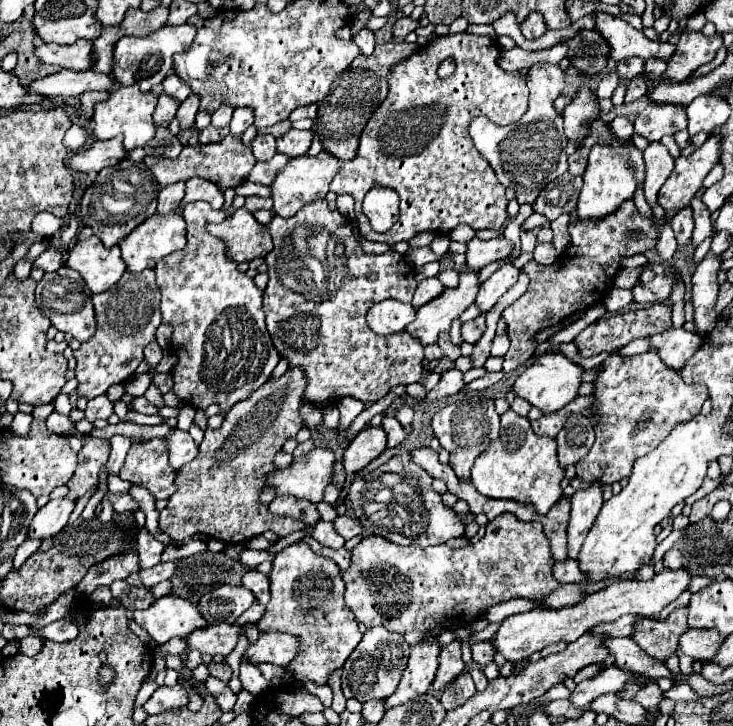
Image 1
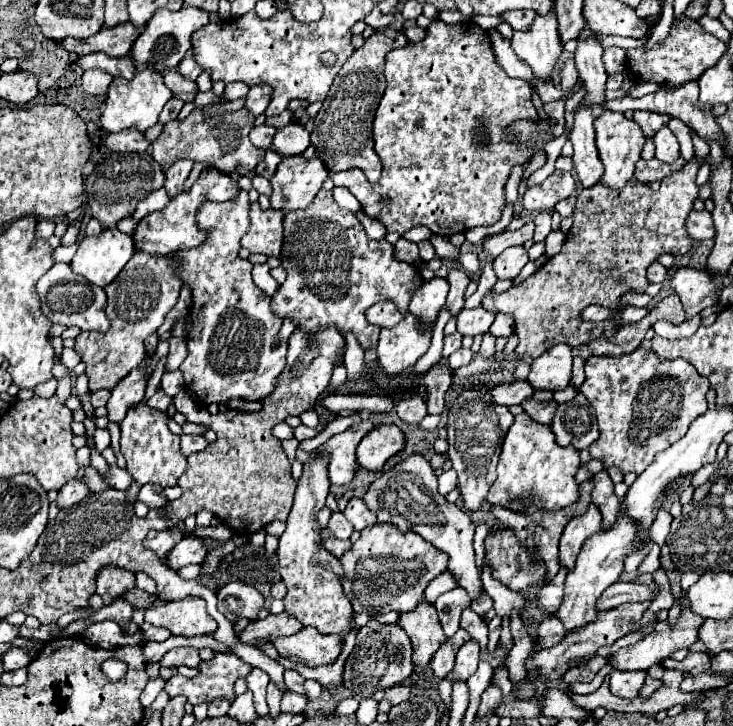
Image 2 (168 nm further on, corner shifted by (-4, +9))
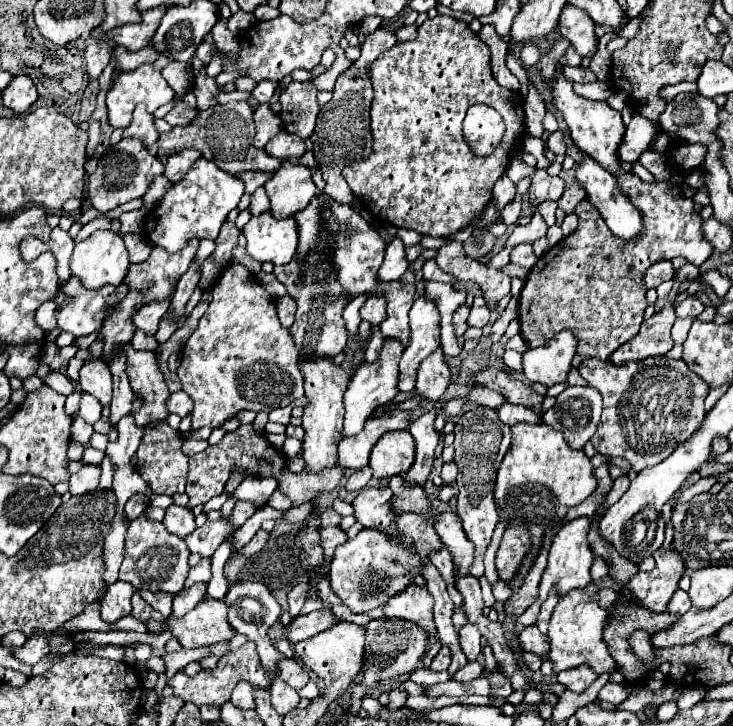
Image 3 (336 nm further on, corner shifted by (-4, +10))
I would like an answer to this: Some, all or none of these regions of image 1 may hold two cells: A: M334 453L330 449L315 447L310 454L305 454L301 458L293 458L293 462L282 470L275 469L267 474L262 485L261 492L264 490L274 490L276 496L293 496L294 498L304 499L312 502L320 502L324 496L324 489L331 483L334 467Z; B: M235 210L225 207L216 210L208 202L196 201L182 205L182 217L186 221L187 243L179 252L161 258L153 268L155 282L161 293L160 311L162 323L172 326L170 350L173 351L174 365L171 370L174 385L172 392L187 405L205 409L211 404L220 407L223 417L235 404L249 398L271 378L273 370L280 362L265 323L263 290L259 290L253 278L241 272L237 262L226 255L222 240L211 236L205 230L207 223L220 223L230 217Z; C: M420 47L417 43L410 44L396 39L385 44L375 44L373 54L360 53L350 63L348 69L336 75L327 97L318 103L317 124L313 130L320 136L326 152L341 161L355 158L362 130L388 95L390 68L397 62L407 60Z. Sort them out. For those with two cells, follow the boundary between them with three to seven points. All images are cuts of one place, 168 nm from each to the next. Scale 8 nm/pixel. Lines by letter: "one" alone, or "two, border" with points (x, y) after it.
A: one
B: one
C: one

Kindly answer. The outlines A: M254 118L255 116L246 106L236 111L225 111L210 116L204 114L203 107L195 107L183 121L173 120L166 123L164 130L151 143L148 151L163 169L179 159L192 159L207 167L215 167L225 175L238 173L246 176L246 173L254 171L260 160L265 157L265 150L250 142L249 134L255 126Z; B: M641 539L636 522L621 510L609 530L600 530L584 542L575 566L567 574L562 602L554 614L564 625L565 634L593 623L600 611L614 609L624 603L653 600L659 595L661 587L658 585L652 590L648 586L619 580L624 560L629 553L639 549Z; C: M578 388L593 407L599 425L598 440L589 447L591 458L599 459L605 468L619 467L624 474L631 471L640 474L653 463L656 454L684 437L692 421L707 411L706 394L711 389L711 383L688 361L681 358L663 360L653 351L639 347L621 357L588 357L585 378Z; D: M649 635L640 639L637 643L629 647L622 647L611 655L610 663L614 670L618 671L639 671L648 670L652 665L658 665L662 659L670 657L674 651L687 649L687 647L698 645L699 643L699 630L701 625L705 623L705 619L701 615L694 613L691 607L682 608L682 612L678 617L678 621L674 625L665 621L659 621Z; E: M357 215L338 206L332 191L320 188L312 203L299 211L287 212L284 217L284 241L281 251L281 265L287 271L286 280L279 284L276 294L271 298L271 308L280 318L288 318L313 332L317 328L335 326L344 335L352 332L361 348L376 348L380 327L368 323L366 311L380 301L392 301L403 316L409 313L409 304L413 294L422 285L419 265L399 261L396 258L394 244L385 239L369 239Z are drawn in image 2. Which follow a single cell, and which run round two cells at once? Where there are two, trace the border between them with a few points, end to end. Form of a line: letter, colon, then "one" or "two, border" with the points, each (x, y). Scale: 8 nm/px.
A: one
B: two, border (618, 579), (610, 584), (597, 599), (595, 606), (598, 611)
C: one
D: one
E: one

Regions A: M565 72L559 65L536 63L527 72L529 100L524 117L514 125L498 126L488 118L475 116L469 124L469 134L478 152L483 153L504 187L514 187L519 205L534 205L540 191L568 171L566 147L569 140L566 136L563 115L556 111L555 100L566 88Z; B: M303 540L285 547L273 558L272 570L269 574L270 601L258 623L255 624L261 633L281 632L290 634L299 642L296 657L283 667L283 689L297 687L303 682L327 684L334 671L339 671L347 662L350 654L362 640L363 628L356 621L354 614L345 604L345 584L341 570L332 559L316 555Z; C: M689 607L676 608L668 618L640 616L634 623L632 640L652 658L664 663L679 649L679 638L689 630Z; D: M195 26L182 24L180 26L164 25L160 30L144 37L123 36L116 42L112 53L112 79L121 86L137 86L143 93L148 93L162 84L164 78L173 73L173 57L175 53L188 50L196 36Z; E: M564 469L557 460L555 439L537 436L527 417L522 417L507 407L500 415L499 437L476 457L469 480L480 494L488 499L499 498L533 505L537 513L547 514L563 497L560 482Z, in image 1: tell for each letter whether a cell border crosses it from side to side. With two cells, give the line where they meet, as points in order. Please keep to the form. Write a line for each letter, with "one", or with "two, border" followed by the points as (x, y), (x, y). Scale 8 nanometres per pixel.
A: one
B: one
C: one
D: one
E: one

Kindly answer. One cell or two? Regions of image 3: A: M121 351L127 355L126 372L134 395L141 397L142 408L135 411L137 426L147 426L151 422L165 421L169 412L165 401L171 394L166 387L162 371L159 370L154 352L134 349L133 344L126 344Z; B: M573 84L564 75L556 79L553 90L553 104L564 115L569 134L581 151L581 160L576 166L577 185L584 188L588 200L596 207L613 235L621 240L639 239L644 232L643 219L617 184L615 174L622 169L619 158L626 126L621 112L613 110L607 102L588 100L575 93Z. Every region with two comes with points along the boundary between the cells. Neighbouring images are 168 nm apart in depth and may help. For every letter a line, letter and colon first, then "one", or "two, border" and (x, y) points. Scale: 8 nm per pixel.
A: one
B: two, border (581, 152), (587, 152), (614, 175)

